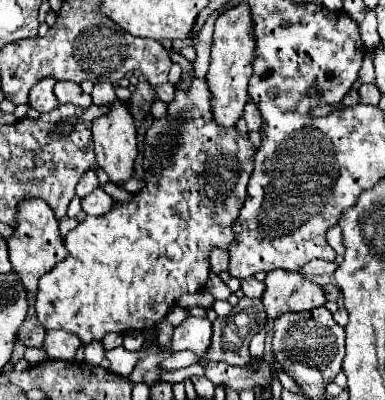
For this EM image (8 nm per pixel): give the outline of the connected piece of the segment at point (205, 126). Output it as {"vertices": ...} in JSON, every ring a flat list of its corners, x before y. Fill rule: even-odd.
{"vertices":[[195,74,191,76,189,90,181,90,181,86,175,84,175,96,167,104,167,116,165,118,155,118,153,124,145,130,145,142,143,142,143,146,145,146,145,150,143,150,143,168,145,168,145,176,143,178,145,178,145,186,143,186,143,190,135,192,133,198,127,200,127,202,115,202,113,204,113,210,109,210,109,214,103,214,103,216,87,216,81,224,77,224,77,228,69,230,69,234,63,240,65,248,69,250,69,256,65,260,61,260,57,266,53,266,53,270,49,270,47,274,43,274,41,280,39,280,35,310,37,310,39,322,45,328,61,328,61,330,73,332,73,334,77,334,83,340,83,344,89,344,93,338,95,340,101,340,107,332,125,334,129,330,151,330,151,328,155,328,167,316,169,308,173,306,175,300,179,300,179,296,183,296,183,294,195,294,195,292,199,292,199,290,205,288,207,276,209,276,209,252,211,252,211,248,215,248,215,246,229,248,229,244,235,238,233,222,239,218,239,210,241,210,241,206,245,202,247,182,249,182,249,176,253,172,253,162,255,162,255,152,257,152,257,148,253,146,253,142,249,140,249,136,247,134,239,134,239,130,235,126,233,128,217,126,217,122,213,118,213,112,211,112,211,96,213,94,211,94,211,90,207,86,207,80,201,80],[165,124,181,124,181,138,179,138,179,144,173,150,167,144,169,142,169,136,165,134],[211,164,213,164,213,200,207,198,207,192,205,192,207,172,209,172,209,166]]}

